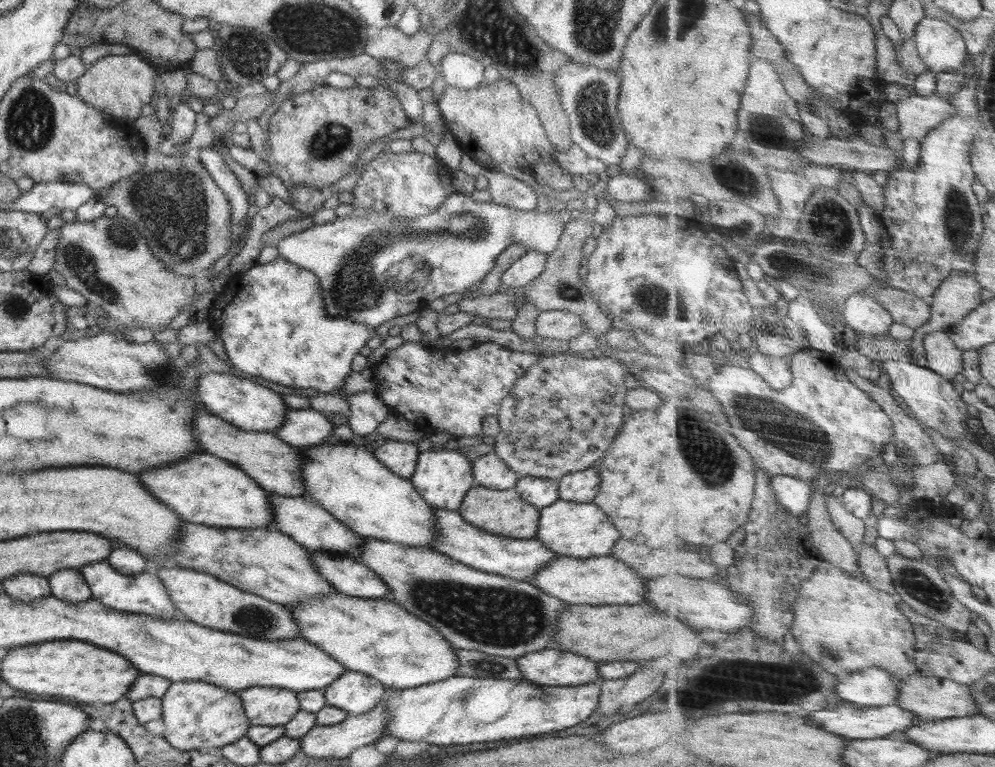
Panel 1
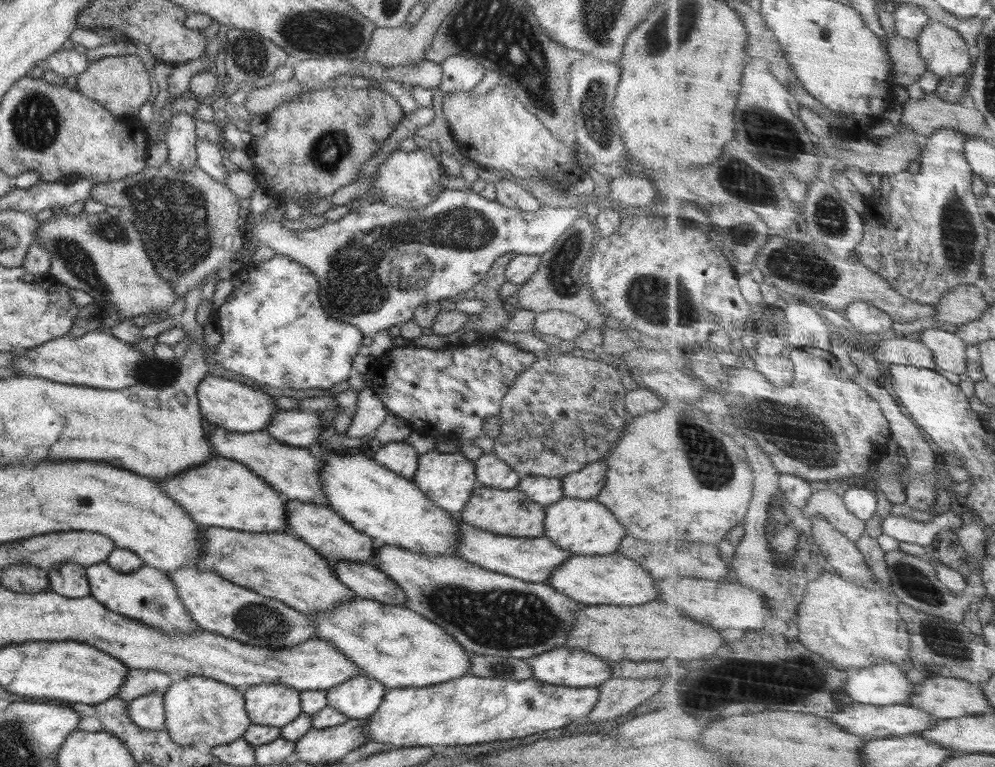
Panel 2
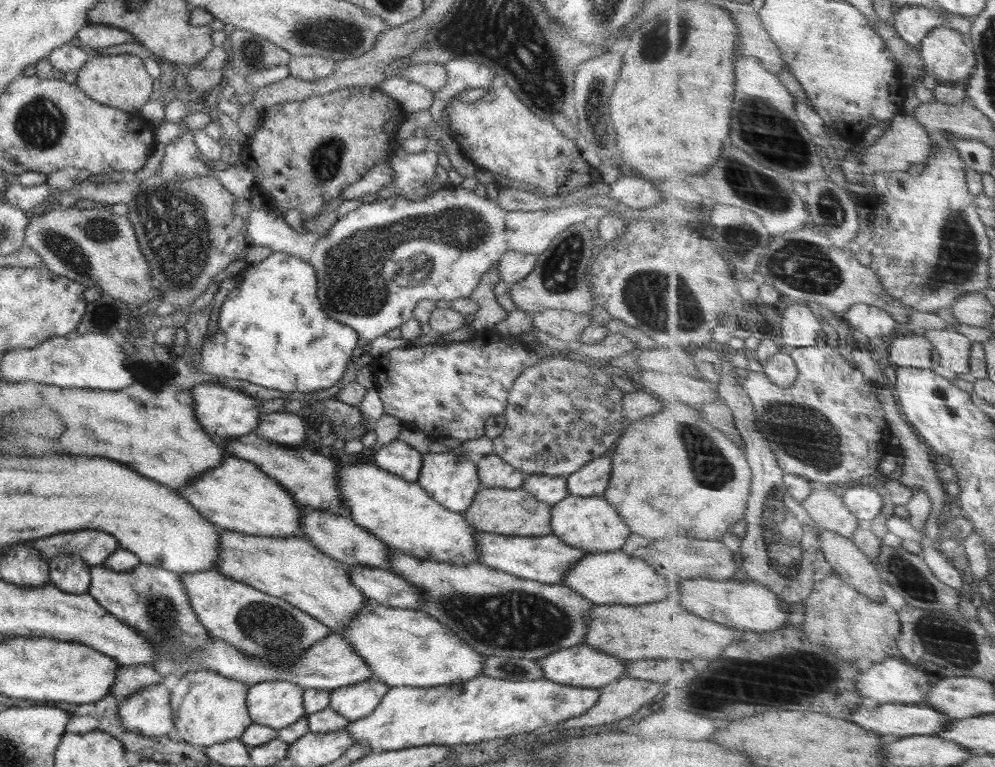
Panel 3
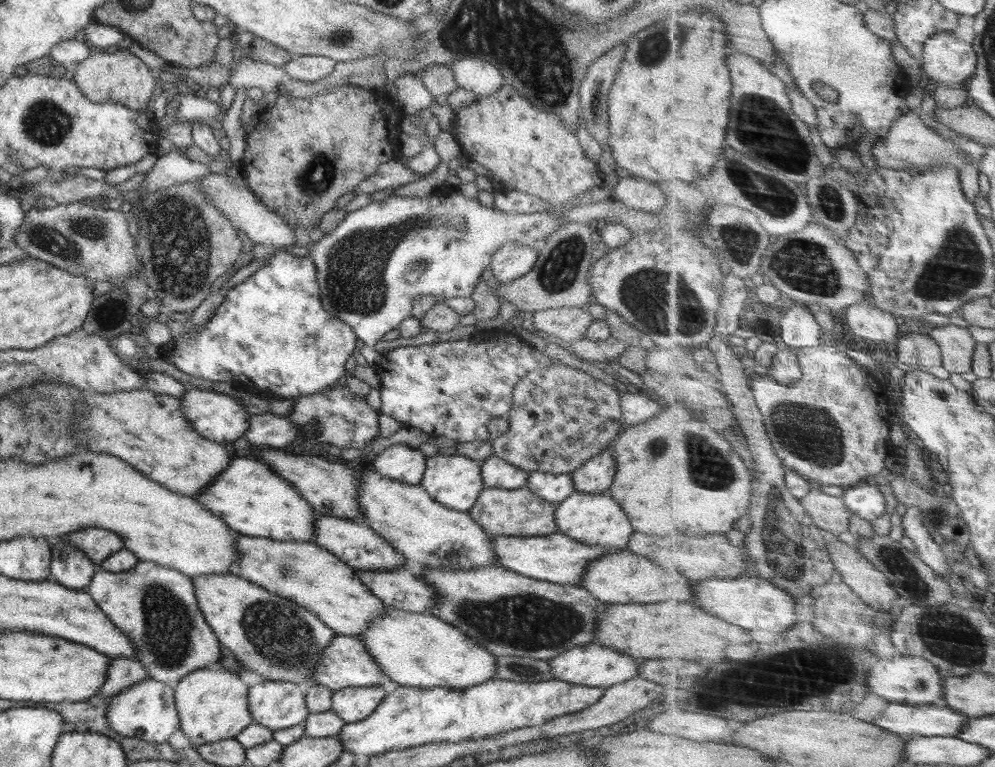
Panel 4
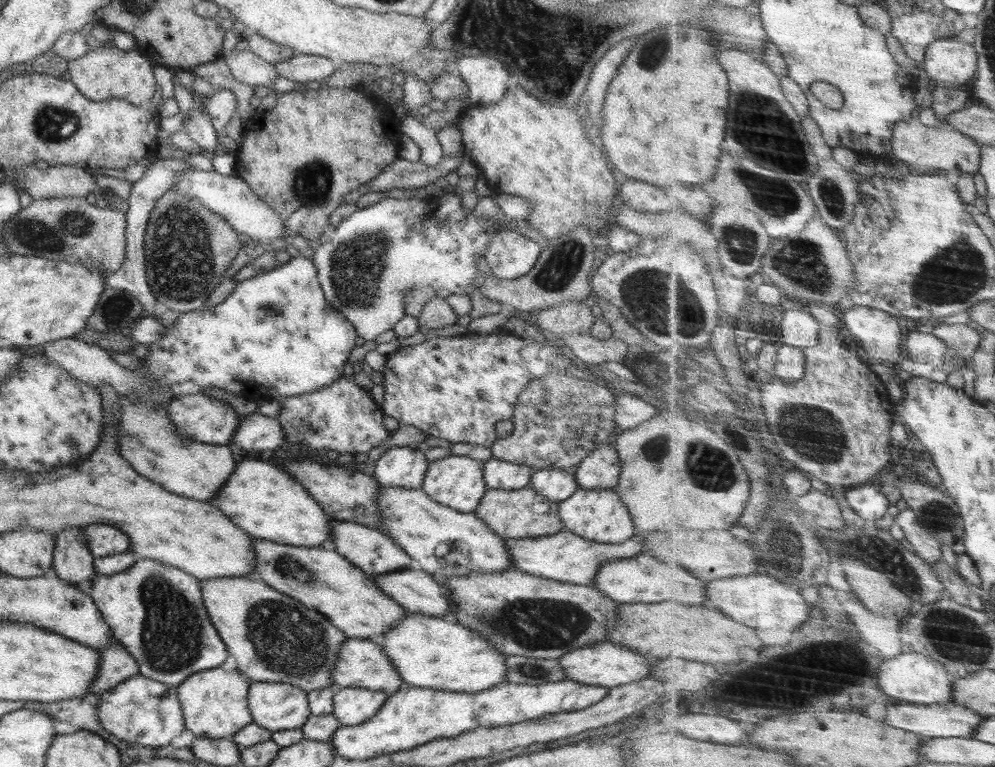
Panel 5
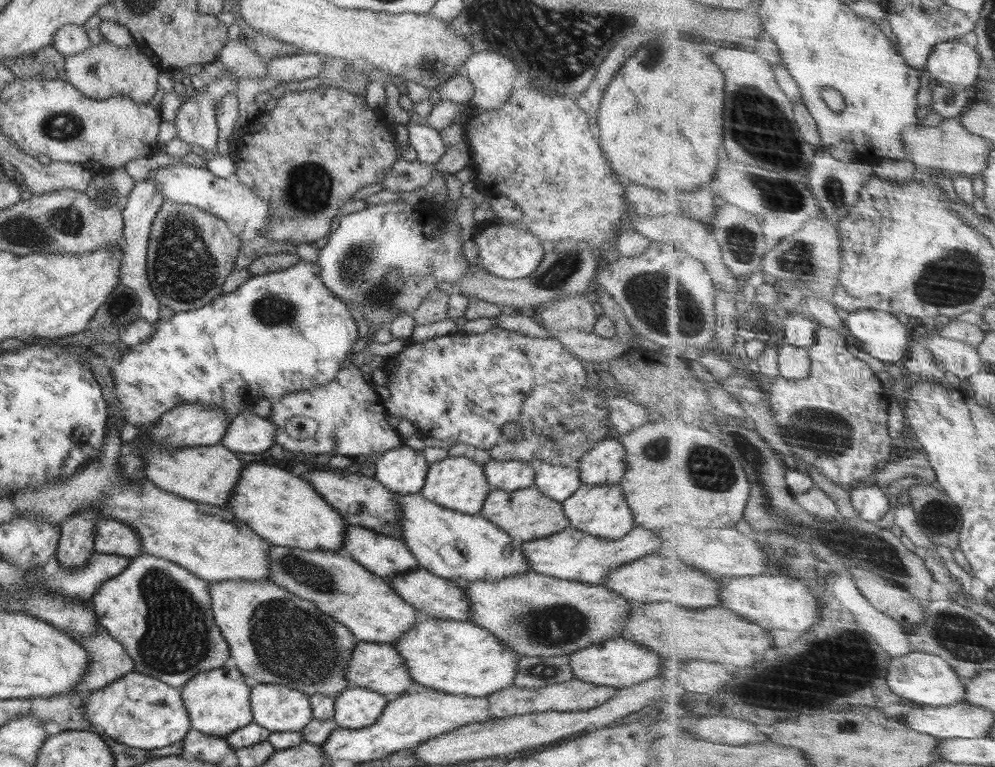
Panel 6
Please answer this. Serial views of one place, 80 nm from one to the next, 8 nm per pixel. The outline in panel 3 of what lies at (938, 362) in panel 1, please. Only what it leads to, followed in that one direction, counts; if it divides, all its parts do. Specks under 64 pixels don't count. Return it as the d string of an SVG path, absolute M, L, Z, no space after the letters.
M953 325L946 329L927 331L929 338L937 351L941 354L940 364L957 372L958 375L971 372L972 347L974 342L956 331Z

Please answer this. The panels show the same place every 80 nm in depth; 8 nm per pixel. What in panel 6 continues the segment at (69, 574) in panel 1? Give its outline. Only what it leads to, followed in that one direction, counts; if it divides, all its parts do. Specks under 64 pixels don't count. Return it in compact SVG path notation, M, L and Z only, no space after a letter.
M89 506L59 525L61 535L56 556L61 568L73 570L87 564L95 552L94 523L101 517L99 510Z

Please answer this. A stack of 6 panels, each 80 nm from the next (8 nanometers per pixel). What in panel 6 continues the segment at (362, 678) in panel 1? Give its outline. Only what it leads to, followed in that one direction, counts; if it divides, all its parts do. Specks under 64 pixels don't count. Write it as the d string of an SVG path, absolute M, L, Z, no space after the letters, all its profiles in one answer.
M349 686L334 698L335 716L333 722L352 730L376 724L386 706L384 695L379 692Z

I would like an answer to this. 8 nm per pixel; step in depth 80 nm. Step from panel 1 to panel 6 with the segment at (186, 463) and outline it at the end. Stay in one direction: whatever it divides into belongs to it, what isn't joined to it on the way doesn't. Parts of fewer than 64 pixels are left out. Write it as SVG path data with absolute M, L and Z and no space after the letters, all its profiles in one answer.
M251 462L241 470L234 492L227 502L238 521L249 526L256 534L281 547L305 551L326 549L342 550L348 522L336 512L302 476L295 476L274 465Z

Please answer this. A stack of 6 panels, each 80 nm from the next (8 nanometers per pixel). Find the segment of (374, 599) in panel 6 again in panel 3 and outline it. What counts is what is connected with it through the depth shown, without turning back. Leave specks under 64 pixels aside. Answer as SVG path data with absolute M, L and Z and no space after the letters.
M222 529L219 544L216 570L286 600L322 621L332 632L345 629L362 607L372 603L353 585L346 564L326 556L302 536L256 536Z

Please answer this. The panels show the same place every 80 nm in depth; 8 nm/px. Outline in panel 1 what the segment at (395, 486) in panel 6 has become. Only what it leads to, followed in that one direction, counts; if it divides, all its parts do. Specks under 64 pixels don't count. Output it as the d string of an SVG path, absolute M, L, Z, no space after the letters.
M381 440L374 456L394 474L409 479L416 470L416 461L421 450L411 442Z

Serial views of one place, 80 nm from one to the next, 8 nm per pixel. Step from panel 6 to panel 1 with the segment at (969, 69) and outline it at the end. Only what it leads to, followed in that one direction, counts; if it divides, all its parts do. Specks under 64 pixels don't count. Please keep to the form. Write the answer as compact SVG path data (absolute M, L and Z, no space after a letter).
M927 14L914 38L921 57L934 72L950 72L970 65L965 36L948 21Z

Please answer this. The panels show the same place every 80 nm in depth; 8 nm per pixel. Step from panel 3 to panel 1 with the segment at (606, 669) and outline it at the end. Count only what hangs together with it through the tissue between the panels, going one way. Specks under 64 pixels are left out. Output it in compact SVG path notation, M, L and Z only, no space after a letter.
M546 648L515 659L521 678L546 686L569 687L602 682L597 664L585 656Z

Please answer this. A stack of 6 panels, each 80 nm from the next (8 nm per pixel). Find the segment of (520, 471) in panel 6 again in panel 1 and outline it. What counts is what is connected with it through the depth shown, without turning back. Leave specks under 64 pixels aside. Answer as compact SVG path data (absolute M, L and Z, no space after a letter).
M495 452L480 455L472 462L474 482L480 486L506 490L514 488L518 476Z

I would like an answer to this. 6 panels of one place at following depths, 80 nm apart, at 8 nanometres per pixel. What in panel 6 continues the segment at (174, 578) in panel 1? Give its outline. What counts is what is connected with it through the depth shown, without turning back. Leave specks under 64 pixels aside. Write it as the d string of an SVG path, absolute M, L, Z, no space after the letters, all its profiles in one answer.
M270 580L213 582L209 583L209 595L215 623L228 643L236 668L251 683L283 684L308 696L322 693L332 698L350 686L345 677L345 668L359 639L343 624L322 612L314 603L298 598Z

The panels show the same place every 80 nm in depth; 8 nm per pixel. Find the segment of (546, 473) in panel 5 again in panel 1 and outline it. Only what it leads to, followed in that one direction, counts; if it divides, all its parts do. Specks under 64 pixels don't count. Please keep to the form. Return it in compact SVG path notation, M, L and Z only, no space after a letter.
M523 476L518 478L514 488L522 500L539 509L550 506L559 499L559 483L554 479Z

